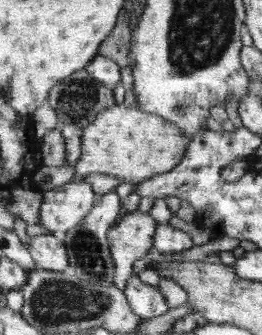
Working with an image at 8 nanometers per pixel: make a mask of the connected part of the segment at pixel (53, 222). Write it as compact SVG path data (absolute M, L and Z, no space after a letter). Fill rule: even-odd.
M80 179L44 192L40 225L49 234L67 235L84 223L97 203L97 195L89 181Z

